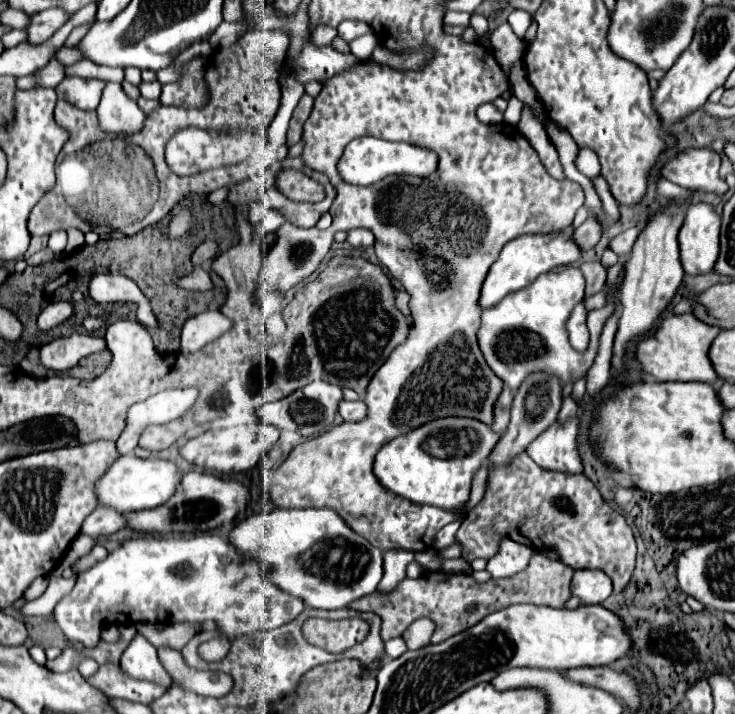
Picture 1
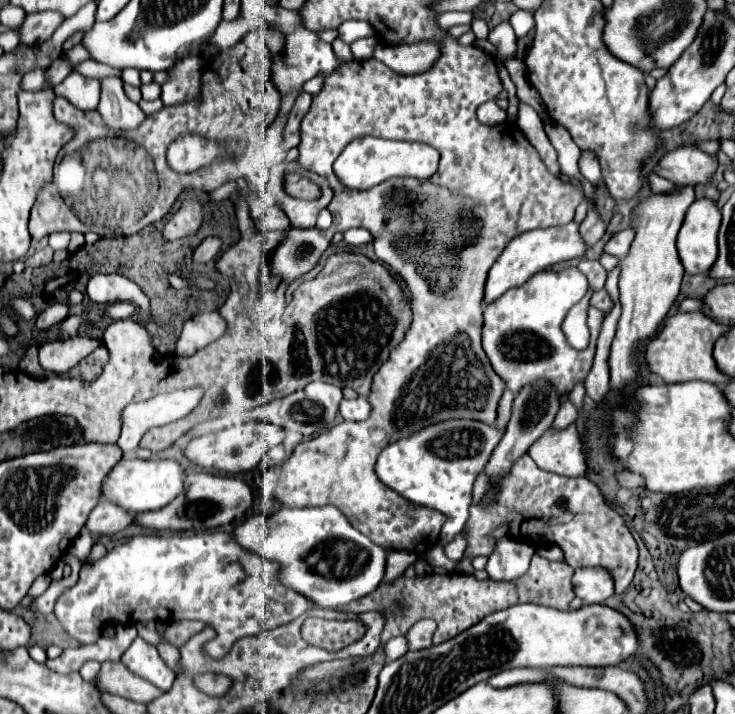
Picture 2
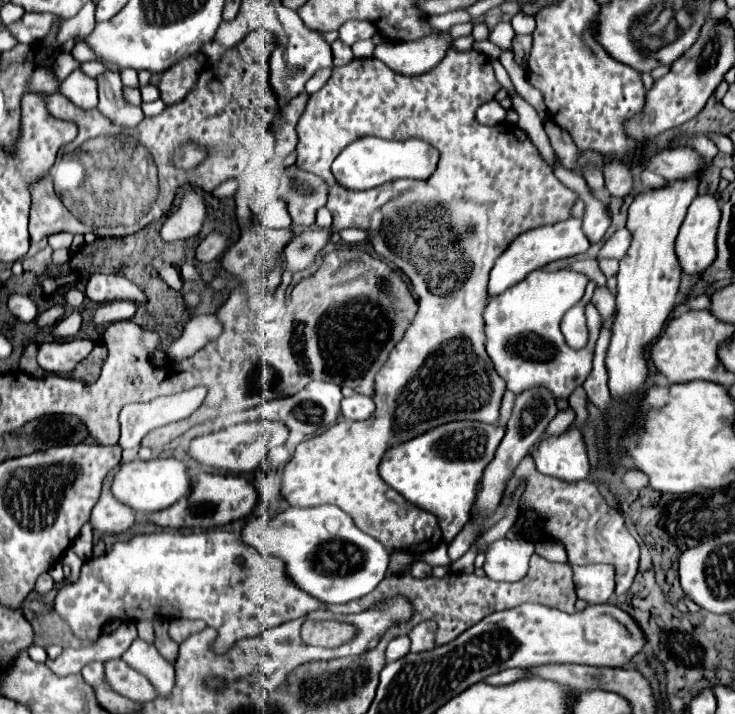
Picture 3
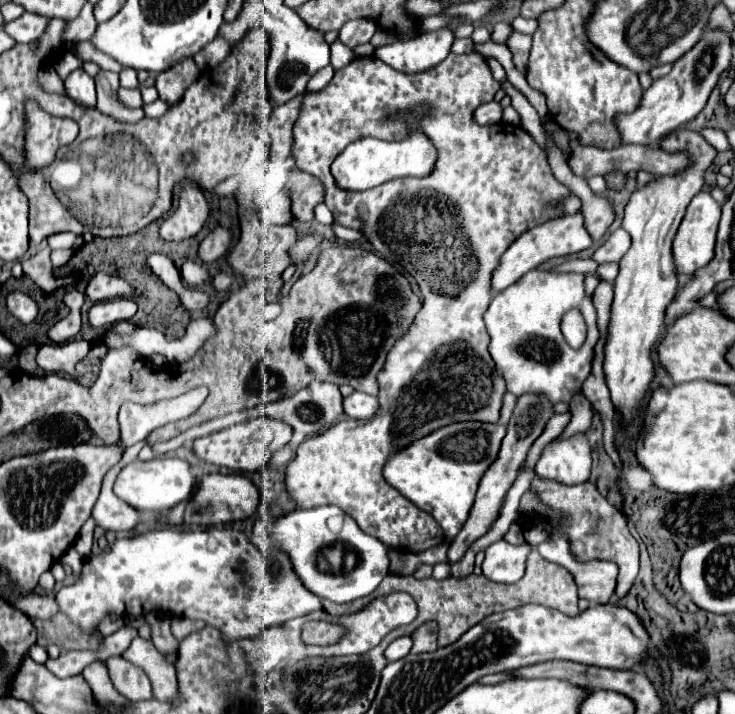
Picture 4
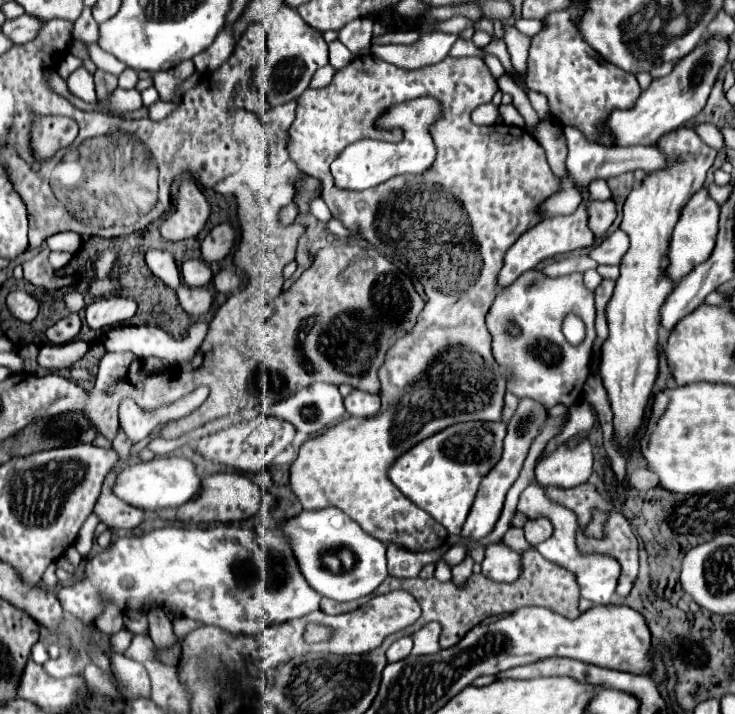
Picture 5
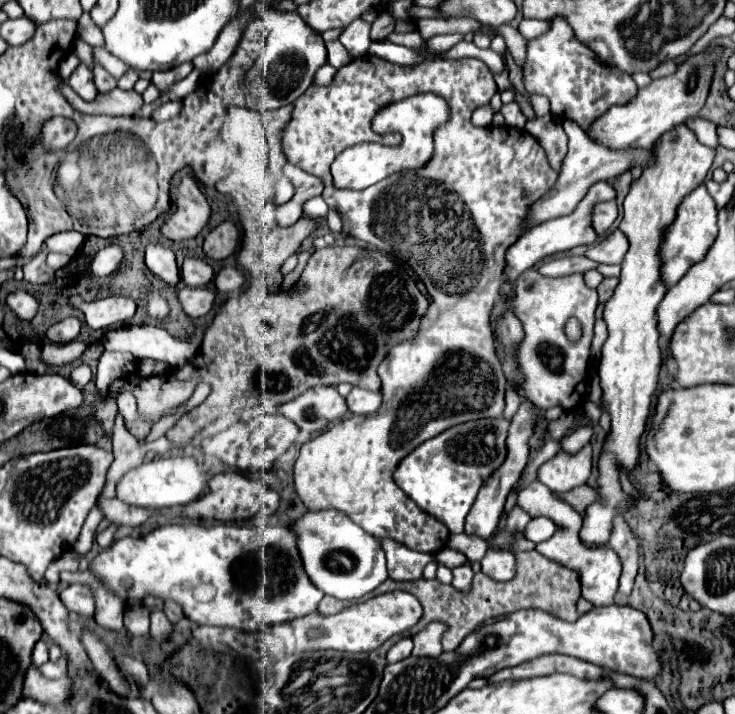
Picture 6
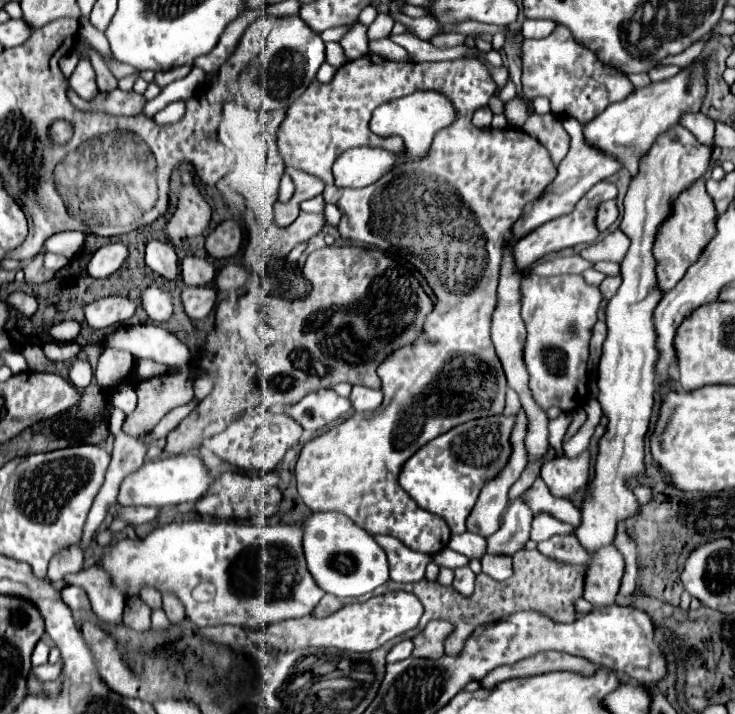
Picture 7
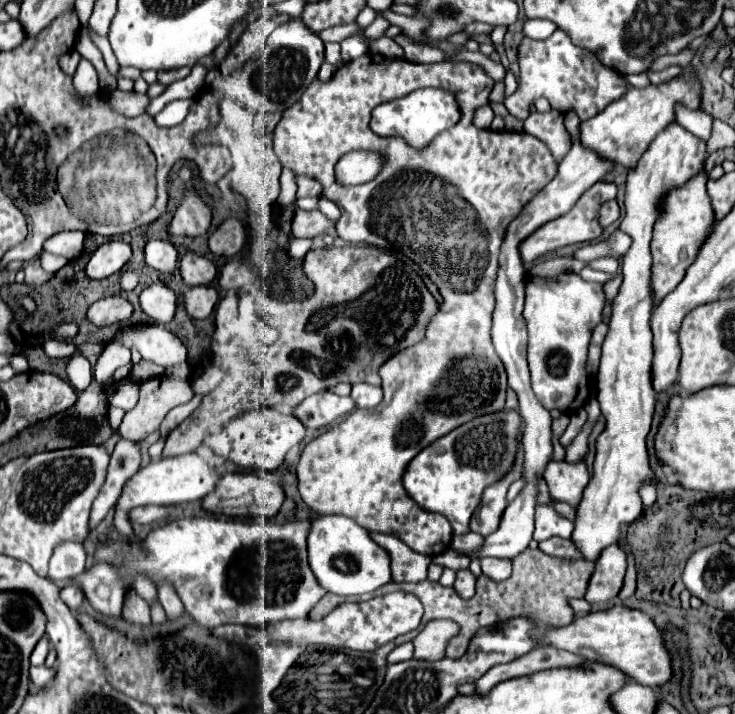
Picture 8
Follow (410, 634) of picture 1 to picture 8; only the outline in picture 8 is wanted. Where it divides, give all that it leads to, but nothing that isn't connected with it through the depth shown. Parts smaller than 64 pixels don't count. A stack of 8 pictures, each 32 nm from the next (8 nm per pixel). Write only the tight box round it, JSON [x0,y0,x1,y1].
[412,620,458,662]

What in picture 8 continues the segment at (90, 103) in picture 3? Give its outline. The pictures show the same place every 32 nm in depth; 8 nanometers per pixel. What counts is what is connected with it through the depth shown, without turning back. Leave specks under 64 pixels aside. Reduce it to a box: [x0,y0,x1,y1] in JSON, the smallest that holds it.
[74,60,100,96]

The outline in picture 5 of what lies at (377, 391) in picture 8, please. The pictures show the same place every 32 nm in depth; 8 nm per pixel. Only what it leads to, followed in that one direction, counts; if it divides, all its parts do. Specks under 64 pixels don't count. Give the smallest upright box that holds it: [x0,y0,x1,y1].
[344,390,380,416]

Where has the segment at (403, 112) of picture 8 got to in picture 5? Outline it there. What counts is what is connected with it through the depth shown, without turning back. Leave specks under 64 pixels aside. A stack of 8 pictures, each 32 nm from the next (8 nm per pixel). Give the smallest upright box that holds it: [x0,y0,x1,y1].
[332,96,444,190]

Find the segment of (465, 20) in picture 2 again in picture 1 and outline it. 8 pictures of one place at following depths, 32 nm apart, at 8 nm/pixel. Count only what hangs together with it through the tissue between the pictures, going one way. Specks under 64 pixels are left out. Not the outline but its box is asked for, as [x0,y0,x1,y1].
[442,12,470,26]

